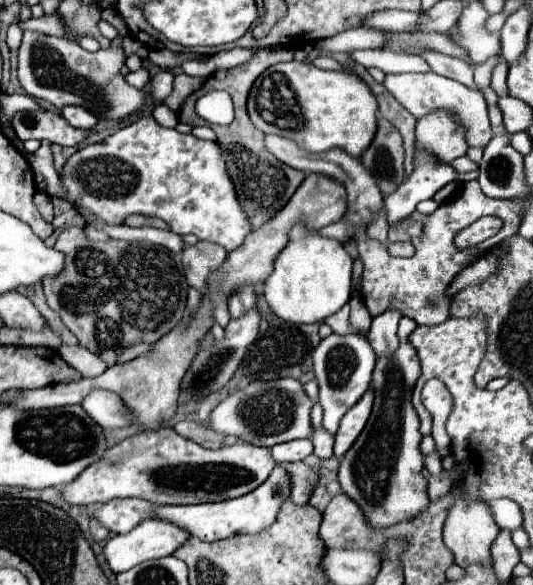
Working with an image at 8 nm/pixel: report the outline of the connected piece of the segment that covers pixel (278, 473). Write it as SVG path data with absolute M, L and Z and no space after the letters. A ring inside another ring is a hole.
M275 467L263 485L259 485L255 491L243 497L221 503L203 503L203 505L161 505L155 509L153 517L169 521L201 541L219 541L237 533L259 533L267 529L267 525L275 521L279 505L289 497L289 491L291 491L289 475L281 467Z

